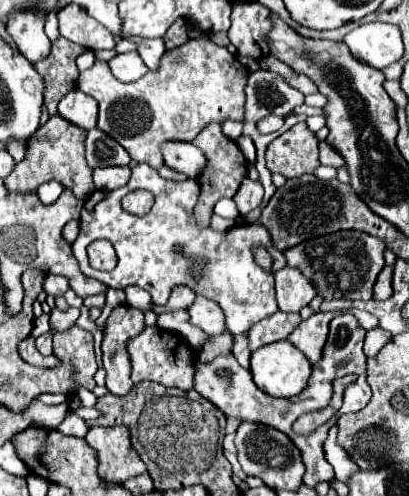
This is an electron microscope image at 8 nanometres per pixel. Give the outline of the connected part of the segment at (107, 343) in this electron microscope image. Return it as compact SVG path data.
M128 304L116 306L106 320L106 326L104 326L106 332L102 340L106 388L116 396L124 396L132 388L130 354L126 346L128 346L128 340L138 336L144 328L146 328L144 312Z

